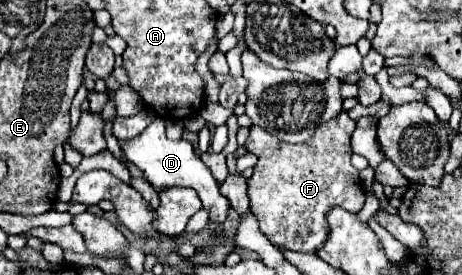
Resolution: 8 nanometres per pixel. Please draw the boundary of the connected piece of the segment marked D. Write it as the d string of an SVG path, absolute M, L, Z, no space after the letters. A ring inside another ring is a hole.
M158 117L158 121L150 123L144 133L140 133L134 139L122 141L122 151L124 151L126 159L132 161L144 173L144 179L148 179L148 183L156 191L164 191L164 189L170 189L170 187L190 187L198 193L204 209L208 211L210 221L212 223L224 223L224 219L228 215L228 209L230 209L230 203L220 193L218 181L210 173L210 169L202 163L202 159L194 153L192 143L188 143L184 139L168 141L168 137L164 133L164 119Z

